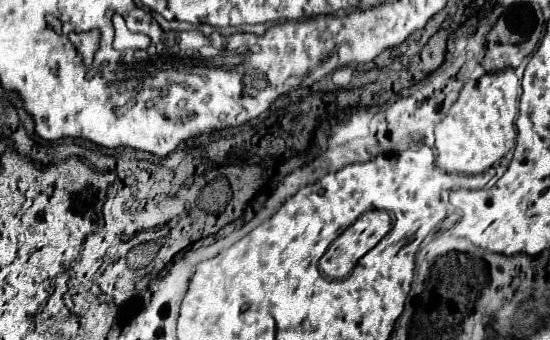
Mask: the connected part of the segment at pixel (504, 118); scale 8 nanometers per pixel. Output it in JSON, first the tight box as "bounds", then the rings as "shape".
{"bounds":[435,68,519,174],"shape":[[[511,68],[483,74],[477,82],[467,82],[447,116],[435,126],[437,166],[453,174],[481,174],[501,160],[515,144],[519,96],[519,78]]]}

